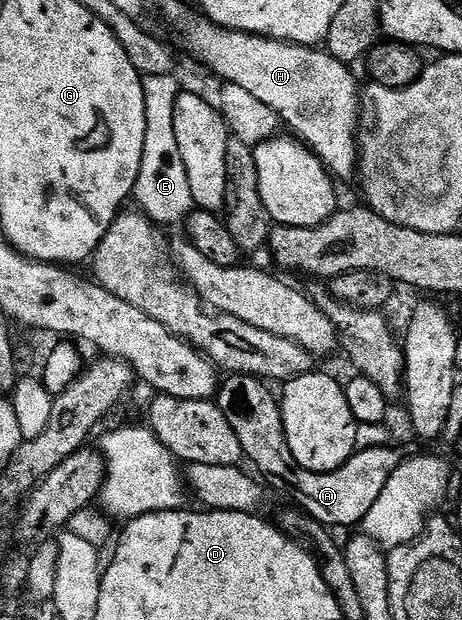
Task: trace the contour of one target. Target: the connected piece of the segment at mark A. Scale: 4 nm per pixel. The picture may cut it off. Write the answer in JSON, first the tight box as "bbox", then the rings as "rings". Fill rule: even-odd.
{"bbox":[215,375,405,530],"rings":[[[230,375],[220,383],[215,403],[229,424],[233,425],[237,438],[241,440],[244,457],[253,462],[273,487],[293,496],[296,500],[294,503],[321,525],[335,530],[360,525],[381,496],[389,476],[405,460],[405,454],[388,444],[358,449],[340,469],[333,472],[317,473],[301,468],[289,450],[282,407],[269,389],[264,381],[251,375]]]}

